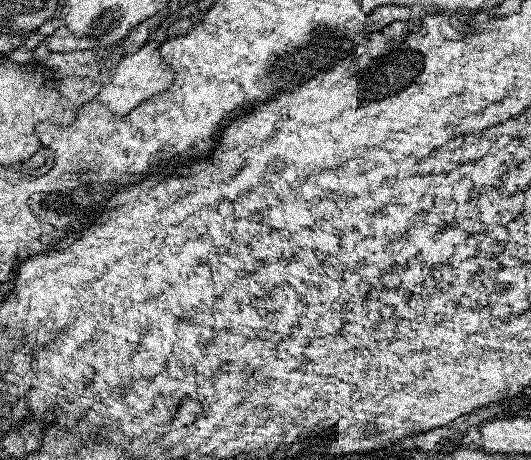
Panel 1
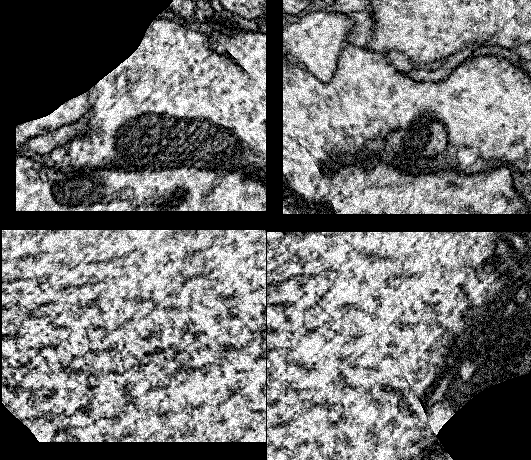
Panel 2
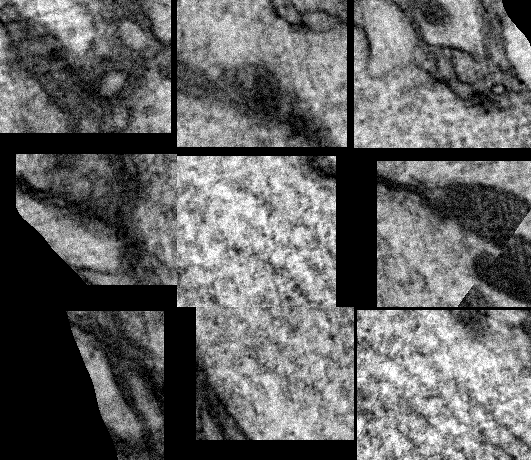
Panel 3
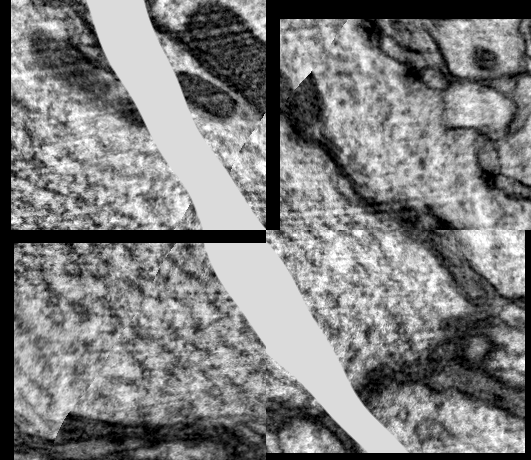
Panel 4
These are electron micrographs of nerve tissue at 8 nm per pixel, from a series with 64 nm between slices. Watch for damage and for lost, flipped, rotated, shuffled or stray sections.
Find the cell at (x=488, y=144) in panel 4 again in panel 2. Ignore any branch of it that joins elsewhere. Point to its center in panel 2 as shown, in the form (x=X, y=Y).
(x=397, y=59)

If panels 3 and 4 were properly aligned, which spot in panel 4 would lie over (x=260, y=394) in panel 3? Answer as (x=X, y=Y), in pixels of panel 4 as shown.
(x=120, y=385)

